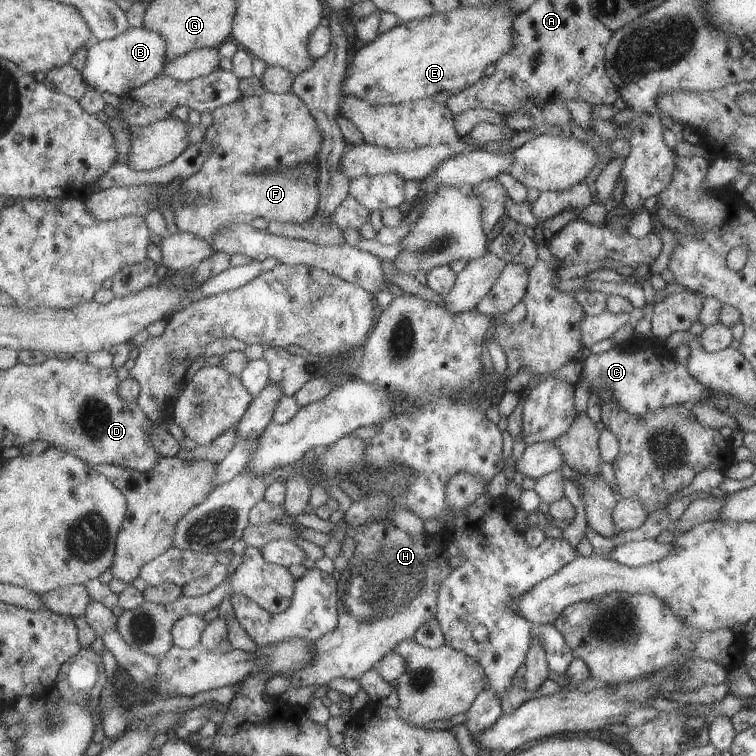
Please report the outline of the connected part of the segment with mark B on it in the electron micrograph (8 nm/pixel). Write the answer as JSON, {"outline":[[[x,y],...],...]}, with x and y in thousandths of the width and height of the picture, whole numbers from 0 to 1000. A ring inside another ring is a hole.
{"outline":[[[168,36],[165,42],[146,52],[127,54],[114,66],[114,82],[106,95],[111,110],[118,118],[130,123],[152,126],[156,130],[165,127],[179,115],[213,98],[221,83],[220,54],[205,41],[189,36]]]}

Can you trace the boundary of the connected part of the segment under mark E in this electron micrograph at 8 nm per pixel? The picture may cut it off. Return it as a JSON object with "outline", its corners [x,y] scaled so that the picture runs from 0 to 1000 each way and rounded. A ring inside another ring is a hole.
{"outline":[[[668,5],[627,7],[573,17],[556,26],[526,29],[512,42],[500,44],[493,53],[467,71],[450,118],[455,127],[464,126],[492,139],[516,139],[560,131],[589,138],[595,127],[604,126],[614,116],[631,110],[647,85],[655,85],[675,67],[680,52],[680,24],[685,19]]]}

